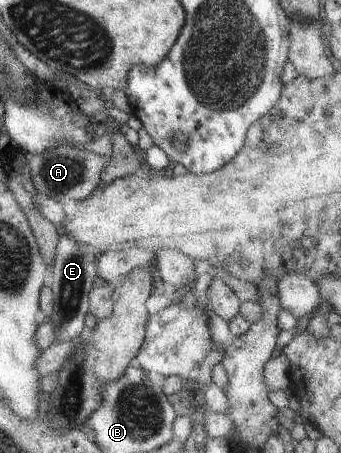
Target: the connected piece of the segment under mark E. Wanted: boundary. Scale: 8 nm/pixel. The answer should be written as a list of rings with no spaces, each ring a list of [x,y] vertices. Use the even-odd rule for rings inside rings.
[[[62,233],[56,243],[47,283],[53,294],[53,307],[48,322],[55,328],[55,340],[67,341],[85,333],[84,316],[88,312],[87,296],[93,282],[98,278],[94,272],[94,250],[87,244],[75,243],[70,235]]]

